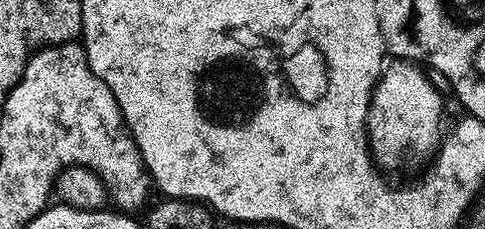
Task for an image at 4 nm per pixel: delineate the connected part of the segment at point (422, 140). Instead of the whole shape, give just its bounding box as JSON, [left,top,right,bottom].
[370,59,442,168]

